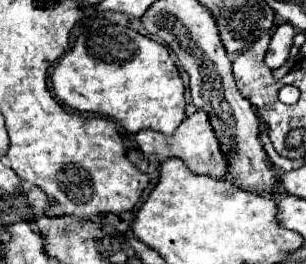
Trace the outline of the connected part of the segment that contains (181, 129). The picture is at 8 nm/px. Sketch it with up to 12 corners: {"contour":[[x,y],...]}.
{"contour":[[185,117],[173,135],[135,139],[159,161],[179,157],[199,175],[227,175],[209,117]]}

